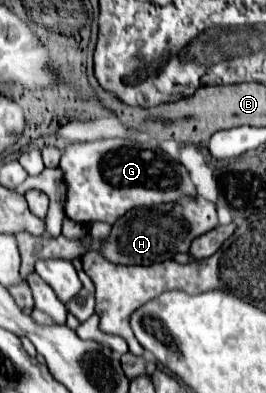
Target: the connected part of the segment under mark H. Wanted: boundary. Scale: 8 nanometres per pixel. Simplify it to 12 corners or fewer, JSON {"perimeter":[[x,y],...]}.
{"perimeter":[[204,197],[118,217],[98,253],[154,265],[218,227]]}

